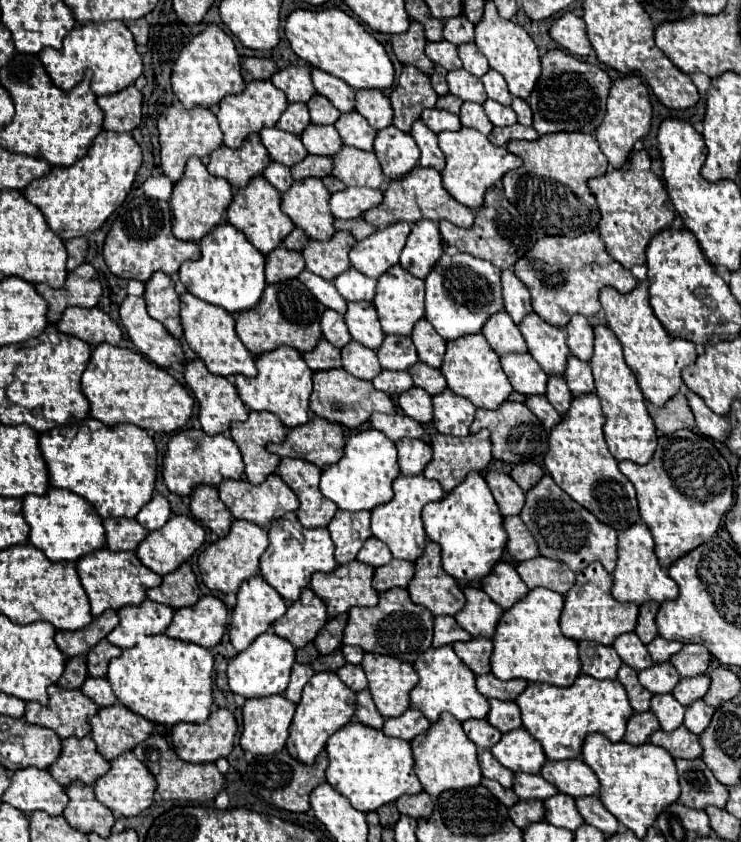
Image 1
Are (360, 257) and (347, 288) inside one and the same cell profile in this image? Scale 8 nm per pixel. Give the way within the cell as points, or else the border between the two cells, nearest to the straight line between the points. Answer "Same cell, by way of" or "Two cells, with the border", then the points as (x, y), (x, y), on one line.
Two cells, with the border (351, 266), (354, 269), (357, 269), (358, 271), (364, 273), (364, 275), (367, 275), (368, 277), (371, 277), (372, 279), (376, 280)

